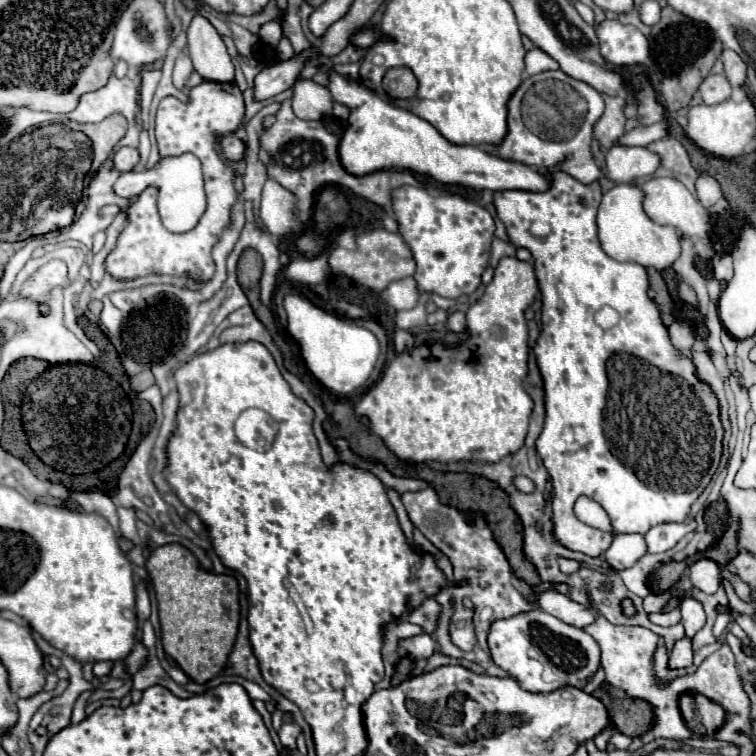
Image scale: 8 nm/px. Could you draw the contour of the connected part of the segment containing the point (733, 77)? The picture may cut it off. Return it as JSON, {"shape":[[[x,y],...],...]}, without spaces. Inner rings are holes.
{"shape":[[[722,50],[722,62],[724,62],[724,72],[726,72],[726,78],[732,86],[744,86],[746,82],[746,66],[742,62],[742,58],[732,52],[732,50]]]}

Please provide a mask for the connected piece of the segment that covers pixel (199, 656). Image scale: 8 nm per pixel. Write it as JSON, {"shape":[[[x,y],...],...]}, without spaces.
{"shape":[[[180,544],[152,550],[146,568],[156,590],[166,654],[198,684],[220,676],[226,670],[240,622],[240,592],[236,579],[226,574],[204,572],[192,552]]]}

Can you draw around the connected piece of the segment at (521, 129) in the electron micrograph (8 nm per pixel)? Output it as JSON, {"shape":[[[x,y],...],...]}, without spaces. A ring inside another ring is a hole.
{"shape":[[[542,72],[528,76],[508,102],[508,134],[496,152],[502,158],[512,158],[528,166],[560,166],[584,184],[596,182],[604,176],[610,178],[608,172],[600,172],[590,154],[592,124],[602,116],[602,112],[602,96],[568,74]]]}

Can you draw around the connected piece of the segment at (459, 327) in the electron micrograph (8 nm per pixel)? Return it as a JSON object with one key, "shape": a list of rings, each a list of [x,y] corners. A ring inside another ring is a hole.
{"shape":[[[450,312],[448,318],[446,318],[446,328],[450,332],[464,332],[466,330],[466,318],[462,312]]]}

